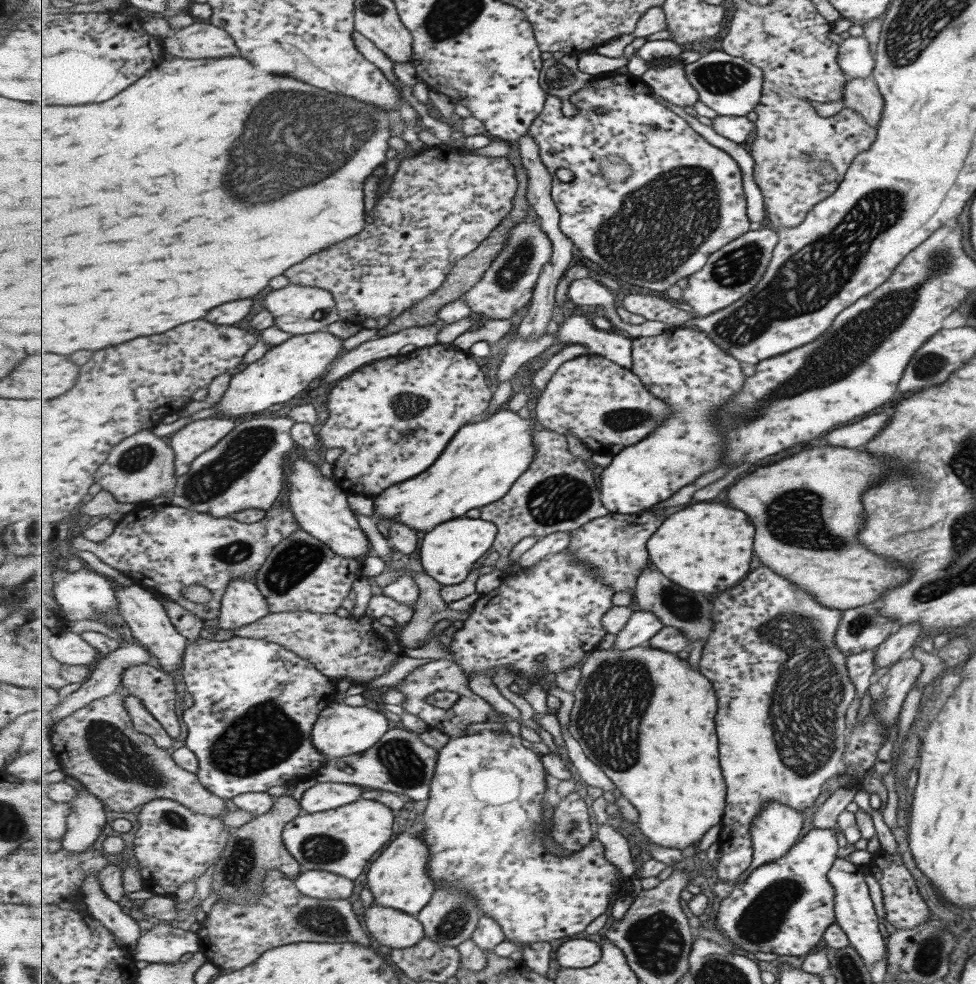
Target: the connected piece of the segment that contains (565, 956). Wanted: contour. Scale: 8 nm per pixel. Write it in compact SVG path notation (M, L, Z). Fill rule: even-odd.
M578 938L565 940L556 951L558 963L565 968L589 968L603 958L599 942Z

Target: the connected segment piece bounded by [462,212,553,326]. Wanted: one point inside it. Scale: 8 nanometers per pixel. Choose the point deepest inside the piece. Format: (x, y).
(508, 285)

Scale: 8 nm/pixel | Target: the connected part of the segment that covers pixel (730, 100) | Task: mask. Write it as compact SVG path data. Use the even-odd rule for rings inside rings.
M715 49L686 64L685 72L691 84L698 90L700 99L721 116L747 116L761 102L765 72L745 58Z

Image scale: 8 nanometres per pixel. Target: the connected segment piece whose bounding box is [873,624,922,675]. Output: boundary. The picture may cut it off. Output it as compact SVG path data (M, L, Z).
M906 625L900 627L894 635L889 636L882 644L873 650L873 666L875 673L881 675L894 662L907 655L912 649L913 643L922 636L918 625Z

